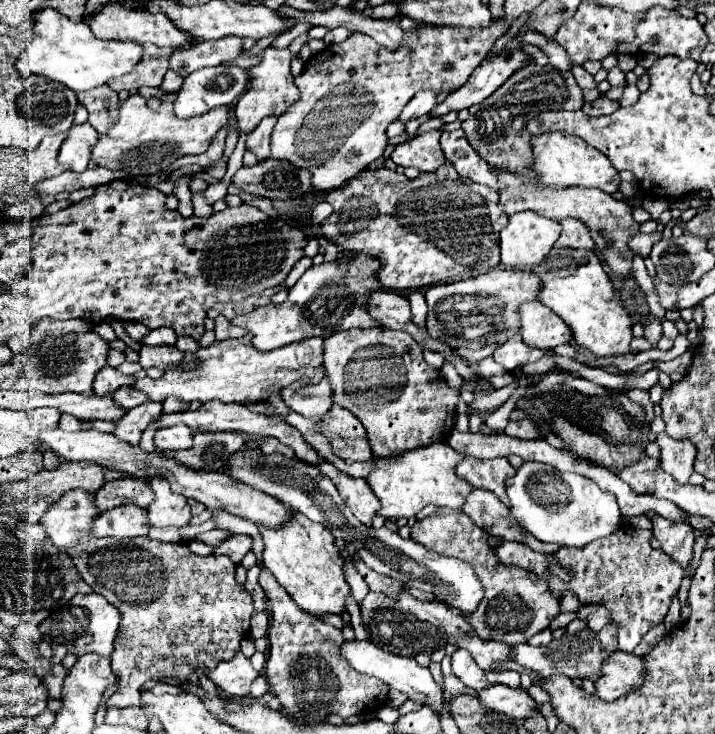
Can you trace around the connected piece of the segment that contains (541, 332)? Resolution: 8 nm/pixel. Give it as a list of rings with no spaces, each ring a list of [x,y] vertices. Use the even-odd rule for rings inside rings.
[[[525,301],[519,305],[521,337],[529,347],[553,349],[571,341],[571,331],[565,321],[539,301]]]

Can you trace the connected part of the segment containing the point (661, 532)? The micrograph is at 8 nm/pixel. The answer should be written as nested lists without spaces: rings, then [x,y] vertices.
[[[655,515],[651,521],[653,521],[653,537],[661,543],[663,553],[671,555],[677,563],[687,567],[693,555],[693,541],[695,541],[693,527],[681,521],[667,521],[661,515]]]

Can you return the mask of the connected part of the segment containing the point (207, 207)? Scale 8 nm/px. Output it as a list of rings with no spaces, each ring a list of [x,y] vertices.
[[[205,191],[201,193],[193,193],[193,209],[197,217],[211,217],[213,215],[213,205],[205,199]]]

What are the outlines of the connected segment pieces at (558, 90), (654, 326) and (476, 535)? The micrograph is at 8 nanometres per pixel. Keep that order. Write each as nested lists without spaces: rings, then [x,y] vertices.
[[[527,61],[521,69],[517,69],[491,97],[487,97],[483,103],[479,103],[479,105],[473,105],[471,109],[469,109],[469,119],[465,119],[463,121],[463,131],[467,133],[467,139],[471,141],[471,145],[475,147],[475,151],[491,165],[491,169],[507,169],[507,171],[513,171],[513,173],[519,173],[519,175],[523,175],[523,177],[527,177],[527,179],[533,179],[535,181],[535,177],[531,177],[531,145],[529,145],[529,135],[521,135],[523,133],[523,123],[529,119],[529,117],[533,117],[533,113],[541,113],[541,111],[547,111],[547,109],[581,109],[583,107],[583,93],[581,93],[581,87],[577,85],[577,81],[575,81],[575,77],[571,75],[571,71],[557,71],[553,65],[537,65],[537,63],[533,63],[533,61]]]
[[[651,319],[649,323],[643,323],[643,327],[645,327],[645,339],[655,347],[655,345],[659,343],[661,335],[663,335],[663,331],[661,331],[661,321],[659,321],[659,319]]]
[[[449,507],[437,509],[433,515],[425,517],[423,521],[417,521],[411,529],[413,541],[425,545],[427,549],[439,555],[461,559],[475,569],[475,575],[483,585],[485,597],[481,599],[475,611],[471,613],[463,611],[461,615],[467,619],[467,623],[473,627],[479,639],[485,641],[505,639],[499,643],[507,643],[507,645],[527,643],[529,637],[547,629],[551,619],[559,615],[559,597],[555,597],[549,591],[547,583],[543,583],[543,579],[535,577],[533,573],[499,563],[497,557],[493,557],[491,553],[491,545],[487,543],[487,537],[489,535],[479,525],[475,525],[461,509],[449,509]]]

